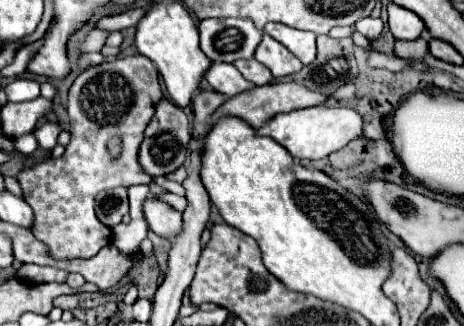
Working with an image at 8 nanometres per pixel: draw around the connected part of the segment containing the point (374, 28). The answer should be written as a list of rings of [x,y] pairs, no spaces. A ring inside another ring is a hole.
[[[364,17],[364,19],[360,19],[354,27],[356,27],[356,29],[358,29],[358,31],[368,39],[368,41],[372,41],[372,39],[378,39],[378,37],[380,37],[384,23],[382,23],[382,19]]]

